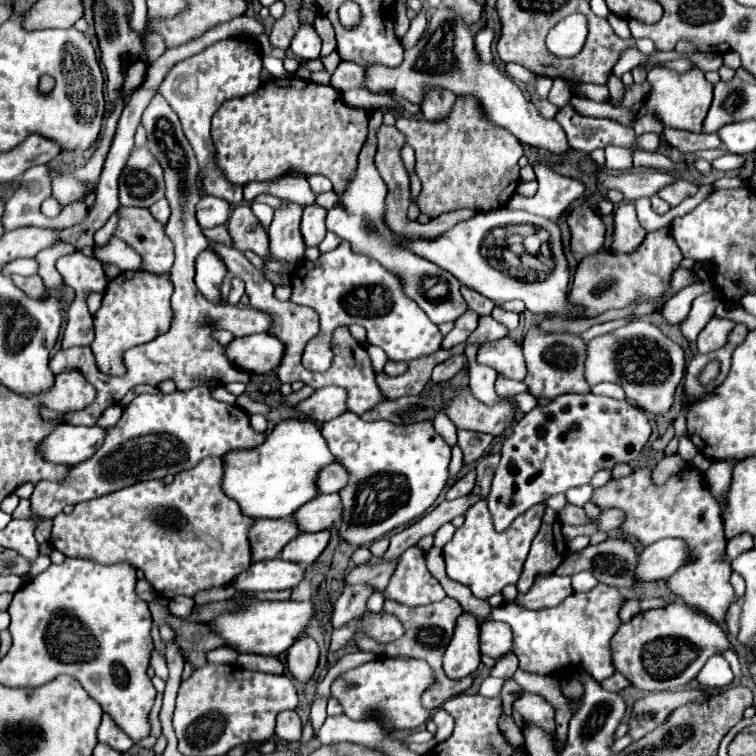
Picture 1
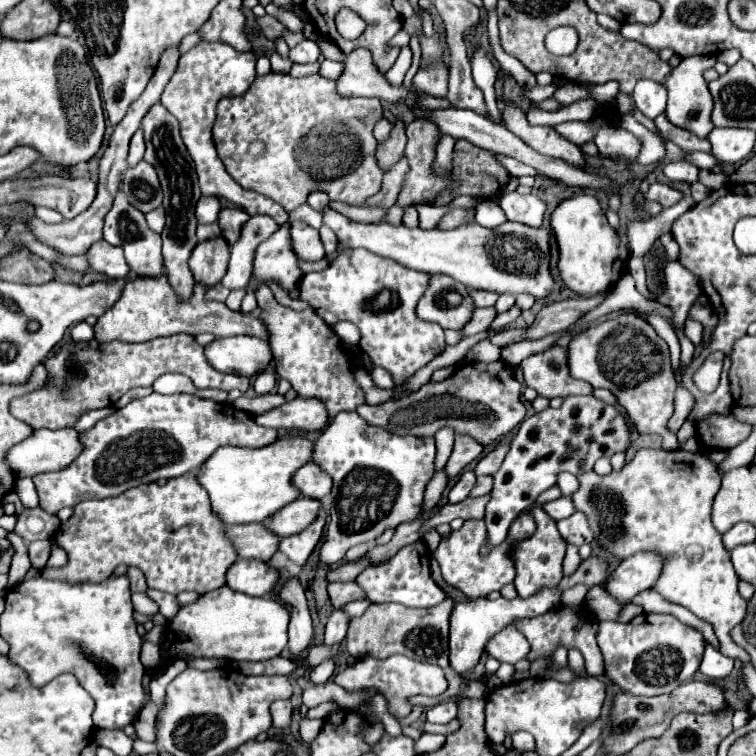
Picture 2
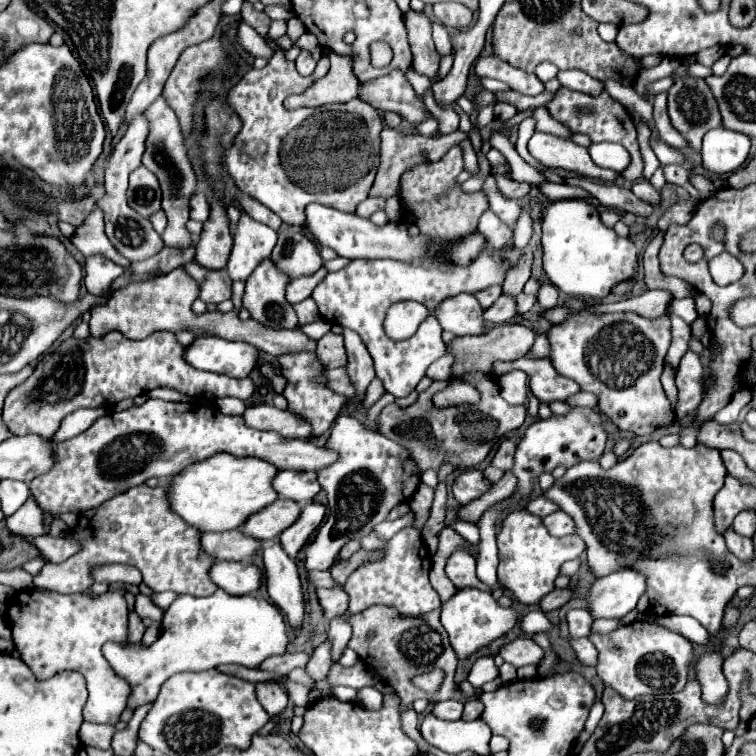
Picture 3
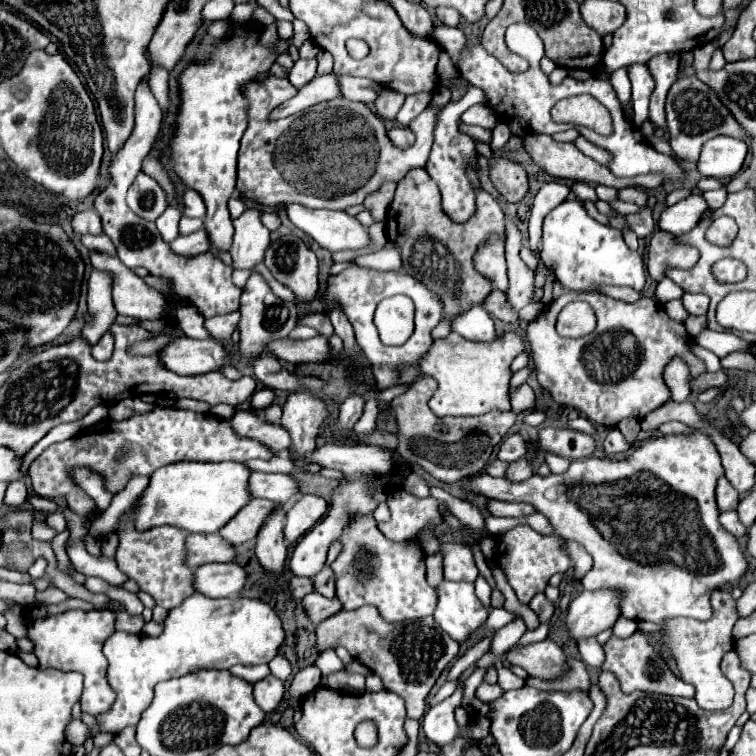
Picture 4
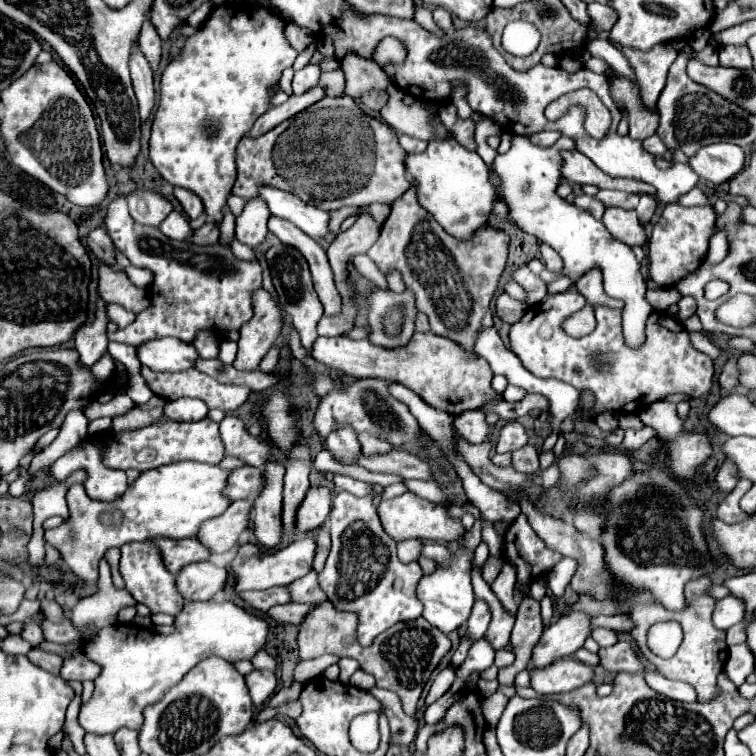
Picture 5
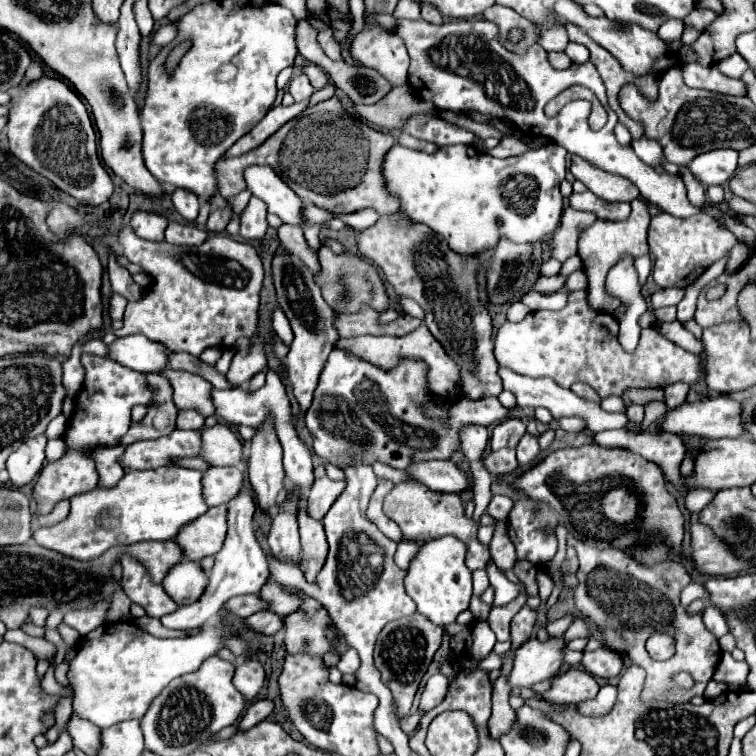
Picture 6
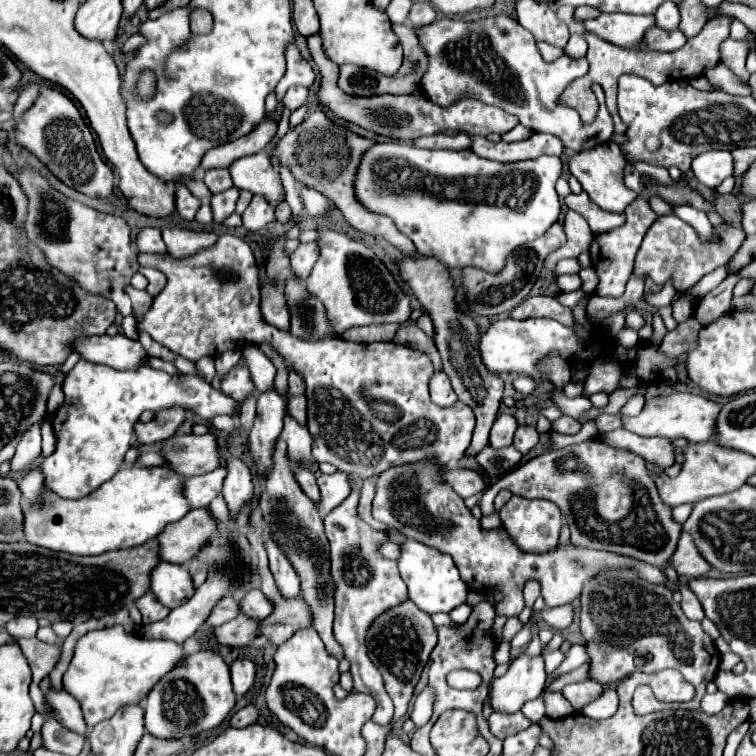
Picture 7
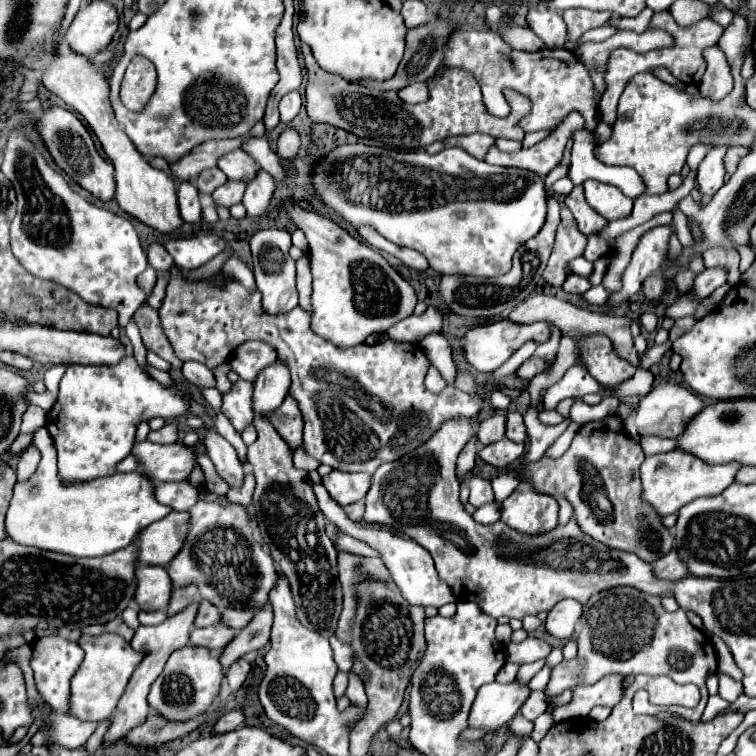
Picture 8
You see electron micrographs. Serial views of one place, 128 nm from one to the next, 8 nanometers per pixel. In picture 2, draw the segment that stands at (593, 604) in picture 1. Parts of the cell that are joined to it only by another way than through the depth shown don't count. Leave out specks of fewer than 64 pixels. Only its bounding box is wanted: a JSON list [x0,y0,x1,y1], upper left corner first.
[514,604,604,676]

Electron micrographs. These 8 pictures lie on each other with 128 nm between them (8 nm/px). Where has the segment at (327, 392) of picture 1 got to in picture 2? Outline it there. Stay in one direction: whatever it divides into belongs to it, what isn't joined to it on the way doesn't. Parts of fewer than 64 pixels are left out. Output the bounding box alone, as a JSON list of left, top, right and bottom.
[254,398,328,430]

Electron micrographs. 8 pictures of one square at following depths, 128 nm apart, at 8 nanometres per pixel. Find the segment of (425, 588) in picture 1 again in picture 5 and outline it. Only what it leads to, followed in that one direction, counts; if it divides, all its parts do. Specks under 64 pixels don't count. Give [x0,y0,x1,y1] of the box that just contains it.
[318,492,424,644]

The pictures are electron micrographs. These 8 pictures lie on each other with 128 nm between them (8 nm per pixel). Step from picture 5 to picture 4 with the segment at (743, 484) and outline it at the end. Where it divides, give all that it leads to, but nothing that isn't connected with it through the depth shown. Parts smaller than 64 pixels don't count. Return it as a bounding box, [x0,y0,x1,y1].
[719,510,746,538]

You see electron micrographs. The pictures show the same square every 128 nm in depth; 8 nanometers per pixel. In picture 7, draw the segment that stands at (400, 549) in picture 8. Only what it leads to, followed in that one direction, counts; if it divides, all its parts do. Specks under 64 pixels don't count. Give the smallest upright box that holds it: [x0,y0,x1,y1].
[292,462,468,614]

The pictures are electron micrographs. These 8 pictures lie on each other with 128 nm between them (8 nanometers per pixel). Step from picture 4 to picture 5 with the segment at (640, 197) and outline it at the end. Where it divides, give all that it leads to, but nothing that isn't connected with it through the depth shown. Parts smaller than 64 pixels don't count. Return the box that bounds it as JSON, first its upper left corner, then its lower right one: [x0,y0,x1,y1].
[596,190,638,208]

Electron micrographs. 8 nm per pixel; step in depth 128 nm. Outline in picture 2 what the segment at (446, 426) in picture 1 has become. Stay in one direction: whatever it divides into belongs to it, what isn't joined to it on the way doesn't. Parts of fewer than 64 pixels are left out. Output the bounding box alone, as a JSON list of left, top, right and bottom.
[434,428,454,470]

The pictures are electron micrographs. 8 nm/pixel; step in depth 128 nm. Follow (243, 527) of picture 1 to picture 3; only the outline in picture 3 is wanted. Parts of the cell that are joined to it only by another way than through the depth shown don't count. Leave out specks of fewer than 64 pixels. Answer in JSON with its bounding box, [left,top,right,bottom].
[34,484,218,596]

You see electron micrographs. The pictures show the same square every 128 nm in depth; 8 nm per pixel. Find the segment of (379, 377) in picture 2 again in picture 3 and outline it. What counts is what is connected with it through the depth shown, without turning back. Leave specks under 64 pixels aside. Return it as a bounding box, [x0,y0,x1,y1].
[364,378,386,408]

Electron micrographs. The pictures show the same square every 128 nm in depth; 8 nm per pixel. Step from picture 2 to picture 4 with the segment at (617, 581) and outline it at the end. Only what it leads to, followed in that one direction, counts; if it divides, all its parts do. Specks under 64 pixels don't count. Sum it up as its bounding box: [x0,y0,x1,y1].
[568,588,622,642]

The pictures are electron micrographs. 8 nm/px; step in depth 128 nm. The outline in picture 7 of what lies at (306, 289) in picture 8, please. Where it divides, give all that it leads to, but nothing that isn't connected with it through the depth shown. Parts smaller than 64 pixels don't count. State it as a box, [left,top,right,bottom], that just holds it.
[290,244,320,278]

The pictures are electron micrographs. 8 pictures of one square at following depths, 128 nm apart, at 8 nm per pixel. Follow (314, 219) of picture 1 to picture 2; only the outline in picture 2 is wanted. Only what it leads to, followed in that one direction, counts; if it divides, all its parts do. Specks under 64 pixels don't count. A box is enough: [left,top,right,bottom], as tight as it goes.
[290,220,324,260]

